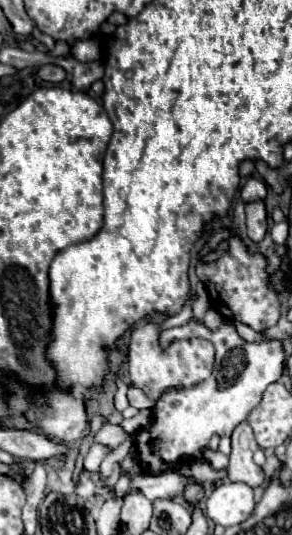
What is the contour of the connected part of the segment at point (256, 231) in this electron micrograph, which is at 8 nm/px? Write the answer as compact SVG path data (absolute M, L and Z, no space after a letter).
M255 201L245 205L247 213L247 237L253 243L261 243L267 233L267 213L263 201Z

